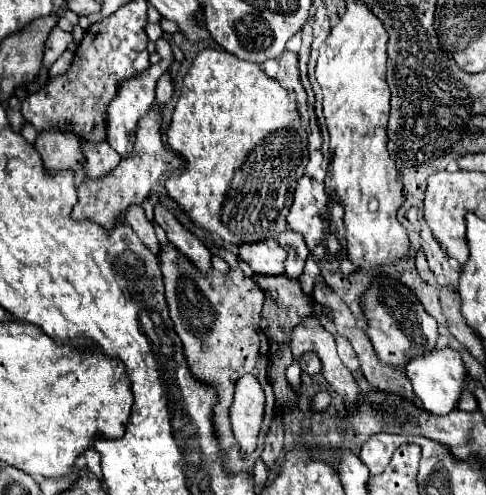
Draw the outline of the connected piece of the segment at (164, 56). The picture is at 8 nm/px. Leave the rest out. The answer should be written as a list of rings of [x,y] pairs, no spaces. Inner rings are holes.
[[[159,38],[157,40],[157,52],[161,56],[161,62],[151,66],[149,70],[137,74],[137,78],[131,78],[129,82],[123,82],[121,88],[117,88],[117,98],[113,98],[113,102],[109,104],[109,118],[107,118],[107,142],[121,154],[129,154],[133,150],[133,136],[135,136],[135,128],[137,128],[137,122],[141,120],[141,116],[145,116],[151,106],[153,106],[153,100],[155,100],[155,84],[157,84],[157,78],[169,68],[171,60],[173,60],[173,52],[171,52],[171,46]]]

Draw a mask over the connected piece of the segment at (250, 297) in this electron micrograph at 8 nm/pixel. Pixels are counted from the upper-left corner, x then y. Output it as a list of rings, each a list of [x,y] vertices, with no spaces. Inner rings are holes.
[[[171,242],[161,244],[161,272],[165,282],[165,298],[169,304],[171,320],[175,324],[175,332],[179,334],[185,358],[189,362],[189,368],[195,378],[201,382],[211,382],[219,394],[219,404],[213,412],[213,422],[217,430],[217,438],[221,448],[225,450],[225,468],[229,472],[241,472],[241,470],[253,470],[255,460],[261,456],[263,440],[269,430],[271,418],[273,418],[273,388],[267,380],[267,366],[269,366],[269,338],[261,330],[261,308],[265,294],[261,288],[255,286],[255,282],[243,274],[241,268],[231,268],[227,274],[211,268],[209,272],[197,270],[193,262],[189,262]],[[243,374],[253,374],[261,382],[261,388],[265,392],[267,404],[265,404],[265,418],[259,432],[259,442],[253,454],[243,456],[241,448],[237,446],[237,440],[231,432],[229,422],[229,408],[233,402],[233,386]]]

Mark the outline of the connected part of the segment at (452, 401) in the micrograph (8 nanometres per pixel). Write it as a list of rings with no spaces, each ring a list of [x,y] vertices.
[[[433,348],[431,354],[425,354],[421,358],[411,358],[411,362],[405,364],[405,374],[413,384],[413,392],[415,396],[421,400],[423,408],[431,414],[443,416],[449,414],[459,400],[459,394],[463,390],[463,382],[467,376],[467,370],[463,366],[461,354],[455,352],[453,348]]]

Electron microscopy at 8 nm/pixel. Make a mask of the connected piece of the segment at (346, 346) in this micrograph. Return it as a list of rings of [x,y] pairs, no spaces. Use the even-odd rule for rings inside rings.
[[[335,334],[335,342],[337,342],[337,352],[339,352],[341,362],[343,362],[351,372],[359,370],[359,360],[357,360],[357,356],[355,356],[355,352],[353,352],[349,340],[343,338],[343,336],[337,336],[337,334]]]

